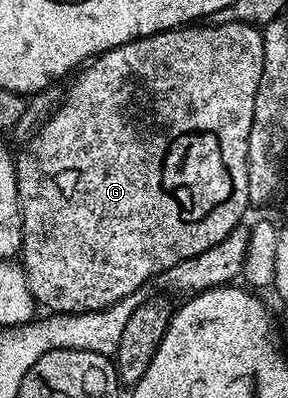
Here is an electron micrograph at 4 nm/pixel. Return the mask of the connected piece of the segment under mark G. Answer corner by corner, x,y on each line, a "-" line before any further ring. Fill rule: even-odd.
213,21
203,22
201,25
183,25
181,27
172,27
168,31
157,31
154,35
145,35
142,39
133,39
119,47
113,47
110,51
106,51
87,62
85,66
77,72
78,76
74,79
74,84
70,87
70,92
65,92
64,98
54,109
54,114
43,123
42,128
25,144
26,147
22,152
16,155
16,170
18,172
18,200
22,206
22,250
20,252
20,262
24,270
26,270
26,280
28,281
28,289
32,293
35,304
39,308
47,307
47,312
61,313
63,315
81,315
84,311
104,311
107,307
118,303
124,297
128,297
133,291
141,291
149,284
157,275
161,275
164,271
170,271
172,265
176,265
180,261
184,261
188,257
196,257
200,253
204,253
204,249
212,249
220,241
224,241
224,237
228,237
228,233
232,233
234,227
239,226
243,222
242,214
251,206
248,193
248,135
252,130
252,117
256,109
256,89
260,89
260,73
264,73
264,41
259,28
253,27
250,23
220,23
-
186,119
194,119
196,127
186,127
-
174,127
186,127
186,131
178,131
178,135
174,135
-
180,143
200,143
200,147
215,147
218,145
218,165
210,163
206,157
214,157
216,151
198,151
200,157
204,161
200,161
200,165
182,165
184,161
180,161
178,165
178,145

